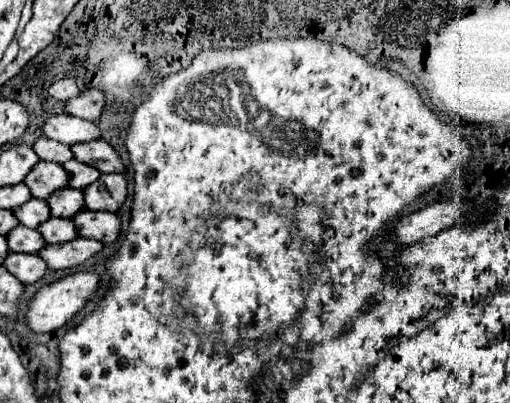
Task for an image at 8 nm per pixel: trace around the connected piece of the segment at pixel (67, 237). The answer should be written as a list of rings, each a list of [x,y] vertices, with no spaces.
[[[49,218],[39,226],[39,232],[43,234],[47,244],[61,244],[77,238],[77,228],[73,220],[65,220],[65,218]]]

